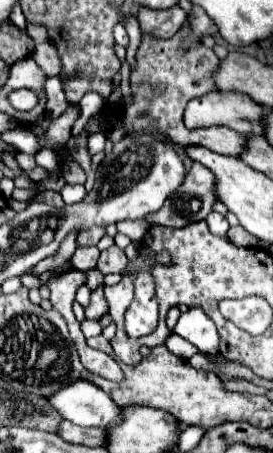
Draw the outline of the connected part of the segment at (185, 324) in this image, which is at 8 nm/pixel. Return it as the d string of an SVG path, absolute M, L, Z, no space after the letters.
M191 308L189 312L181 314L177 320L173 332L193 346L199 348L203 354L217 354L219 352L219 334L213 324L213 320L201 310L201 308Z

